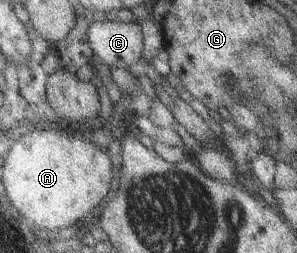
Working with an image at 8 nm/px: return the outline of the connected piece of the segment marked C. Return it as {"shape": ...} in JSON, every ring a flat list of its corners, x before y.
{"shape":[[104,19,93,21,86,30,85,38,93,57,109,67,127,68,140,60,142,51,139,22,111,22]]}

